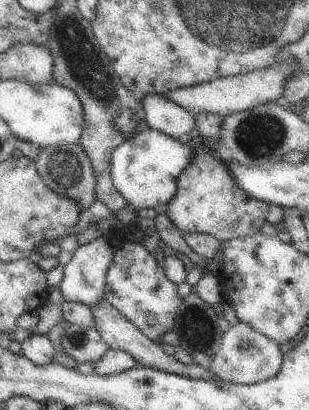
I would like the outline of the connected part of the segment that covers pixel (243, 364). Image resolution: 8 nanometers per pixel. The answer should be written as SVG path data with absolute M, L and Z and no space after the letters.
M238 321L234 325L230 324L228 331L223 332L220 349L216 351L208 371L212 371L212 375L220 377L224 382L252 385L273 378L280 371L283 355L280 345L276 341L272 341L264 333L256 331L248 323Z

